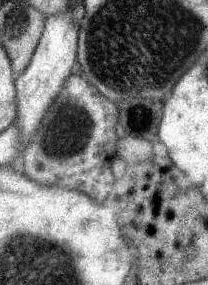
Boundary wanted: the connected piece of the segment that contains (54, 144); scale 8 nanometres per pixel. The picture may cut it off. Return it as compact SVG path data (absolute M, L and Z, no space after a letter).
M70 74L64 79L53 103L46 109L38 128L24 147L23 175L41 186L59 186L86 195L103 204L114 182L111 161L116 156L115 127L117 107L103 97L83 77Z

